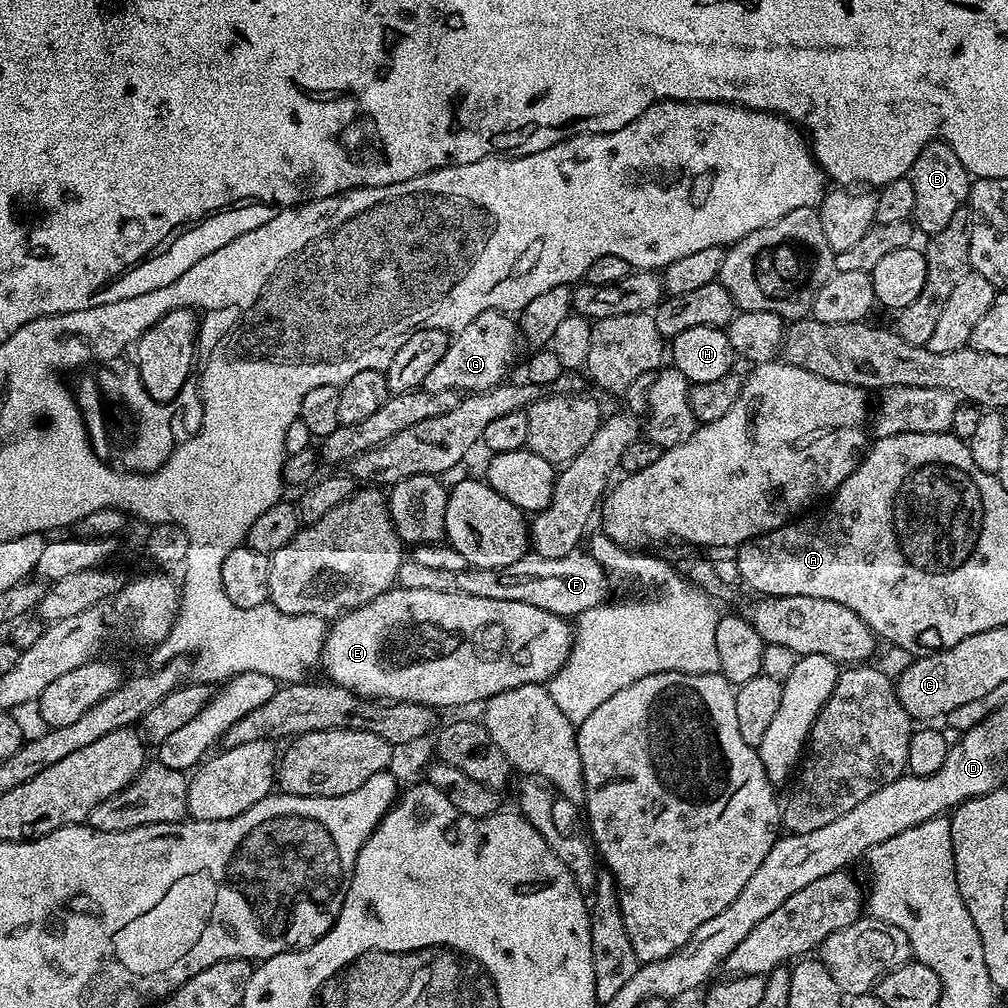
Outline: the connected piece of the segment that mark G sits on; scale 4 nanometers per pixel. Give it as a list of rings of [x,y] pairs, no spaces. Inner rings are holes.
[[[498,308],[482,310],[470,326],[449,339],[446,354],[442,354],[436,365],[430,366],[430,374],[426,374],[422,385],[423,391],[454,390],[461,394],[479,394],[496,387],[507,377],[504,375],[516,356],[516,340],[518,344],[518,324],[509,313]]]

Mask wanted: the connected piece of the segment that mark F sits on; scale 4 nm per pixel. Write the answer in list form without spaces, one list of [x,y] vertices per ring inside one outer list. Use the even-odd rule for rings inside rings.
[[[575,550],[566,557],[546,558],[529,554],[502,568],[473,568],[462,571],[427,569],[410,559],[399,566],[397,585],[404,589],[440,590],[450,594],[473,594],[478,598],[493,598],[504,602],[526,602],[538,610],[550,610],[565,618],[577,618],[583,611],[605,603],[610,573],[587,551]]]

